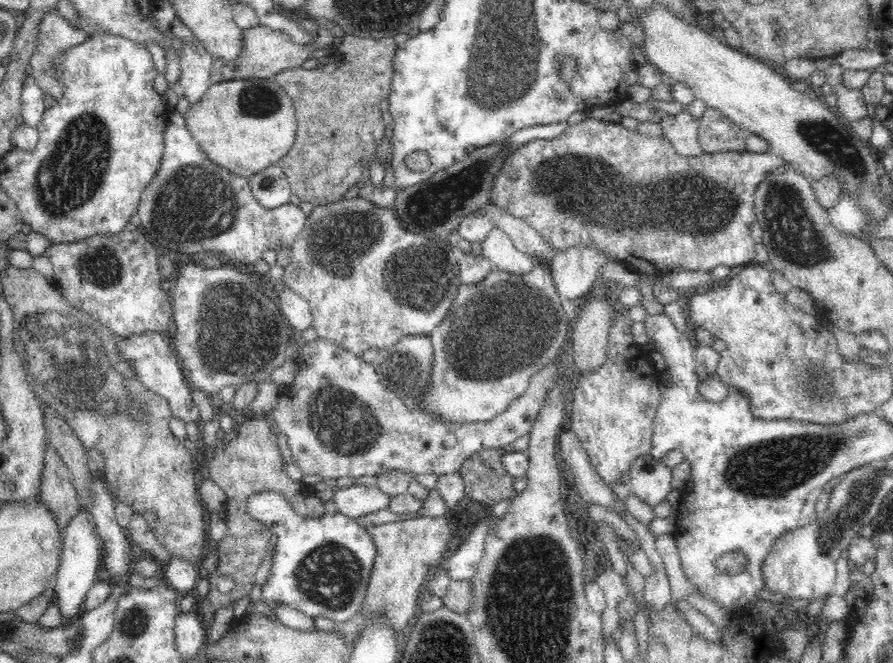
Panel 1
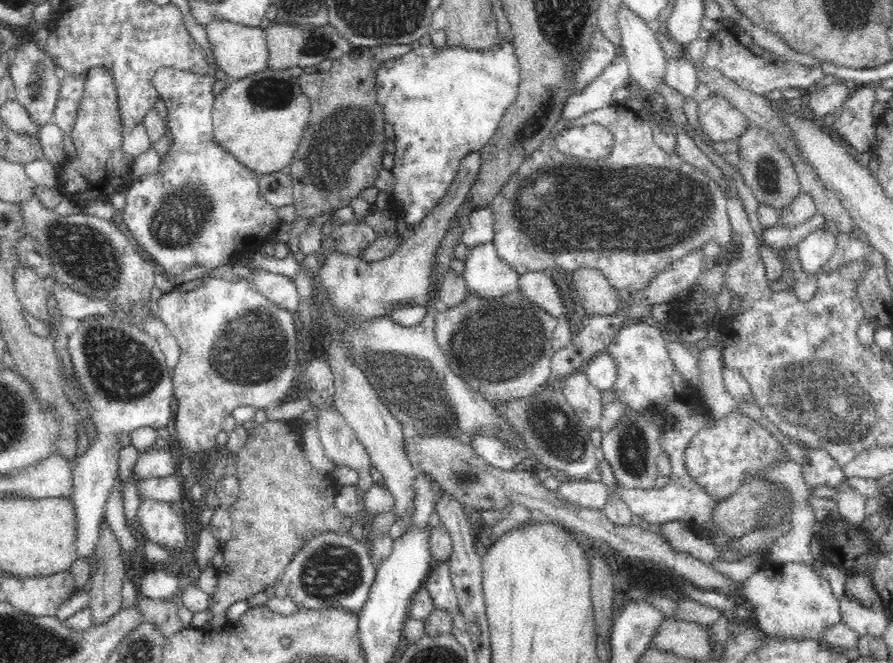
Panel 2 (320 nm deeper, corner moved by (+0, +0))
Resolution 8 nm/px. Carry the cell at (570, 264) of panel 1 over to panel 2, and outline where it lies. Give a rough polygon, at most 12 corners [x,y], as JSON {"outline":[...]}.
{"outline":[[546,271],[521,274],[519,292],[550,316],[566,312]]}

